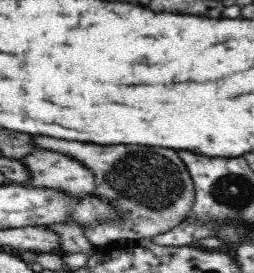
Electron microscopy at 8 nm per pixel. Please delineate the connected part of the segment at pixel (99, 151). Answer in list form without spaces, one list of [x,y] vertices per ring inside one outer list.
[[[38,136],[36,142],[42,148],[64,150],[66,154],[80,158],[80,162],[84,162],[86,166],[92,166],[92,170],[96,170],[96,182],[98,182],[96,184],[98,188],[94,190],[94,193],[114,201],[118,211],[124,213],[124,220],[84,227],[84,234],[93,246],[108,244],[118,239],[150,238],[152,235],[171,229],[174,225],[179,226],[181,220],[193,208],[196,187],[176,150],[164,150],[164,148],[154,148],[154,146],[100,146],[100,144],[90,144],[90,142],[72,142],[72,140],[48,138],[48,136]]]

